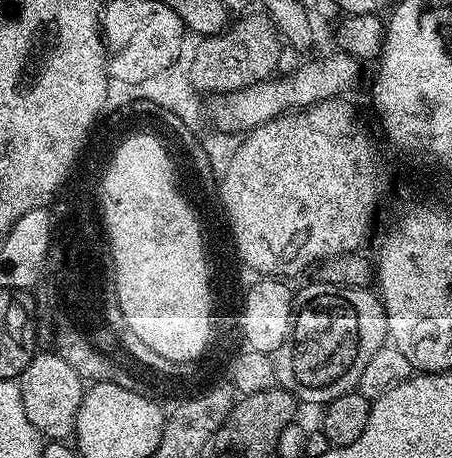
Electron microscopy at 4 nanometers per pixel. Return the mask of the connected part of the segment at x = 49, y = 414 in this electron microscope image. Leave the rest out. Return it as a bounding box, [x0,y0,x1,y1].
[17,351,85,438]

